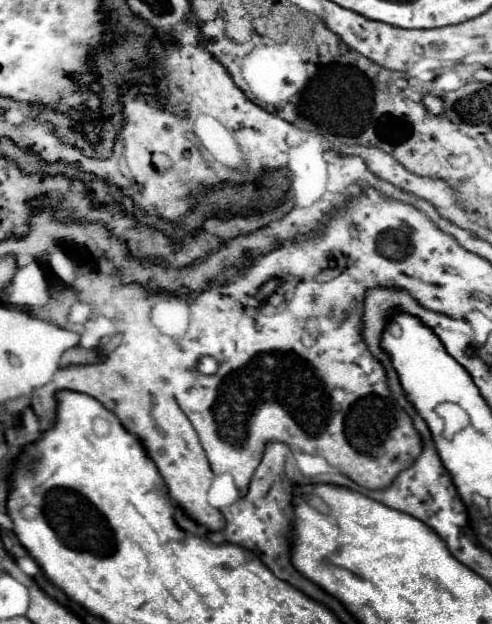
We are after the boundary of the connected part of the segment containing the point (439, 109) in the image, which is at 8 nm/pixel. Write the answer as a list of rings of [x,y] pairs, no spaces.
[[[426,94],[426,96],[422,98],[422,104],[424,104],[426,110],[428,110],[430,114],[434,114],[434,116],[442,116],[442,114],[444,114],[444,102],[442,102],[442,98],[438,98],[438,96]]]

